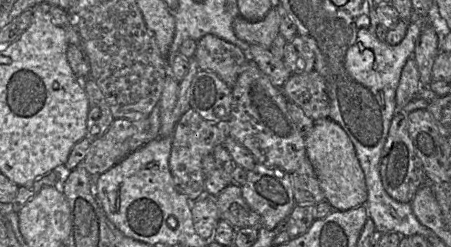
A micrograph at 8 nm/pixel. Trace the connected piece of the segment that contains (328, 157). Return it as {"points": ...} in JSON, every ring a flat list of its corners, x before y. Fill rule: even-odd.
{"points":[[328,118,316,120,305,137,306,157,310,161,324,193,325,201,334,210,346,211,365,205,367,189,365,176,352,141,345,130]]}

